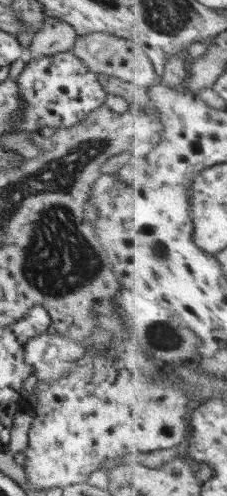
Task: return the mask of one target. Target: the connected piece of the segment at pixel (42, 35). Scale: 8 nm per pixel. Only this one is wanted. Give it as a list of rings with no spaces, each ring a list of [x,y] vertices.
[[[48,17],[44,19],[42,26],[42,29],[35,33],[28,45],[30,60],[72,51],[72,47],[76,45],[77,36],[70,24],[55,19],[55,17]]]

